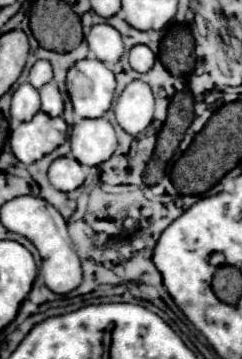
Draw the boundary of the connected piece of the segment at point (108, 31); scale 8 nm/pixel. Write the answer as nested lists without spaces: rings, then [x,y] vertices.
[[[101,23],[101,25],[95,25],[89,35],[87,35],[87,43],[89,43],[89,49],[91,53],[103,61],[103,63],[117,63],[119,57],[123,55],[123,41],[121,41],[121,35],[115,27],[107,25],[107,23]]]

